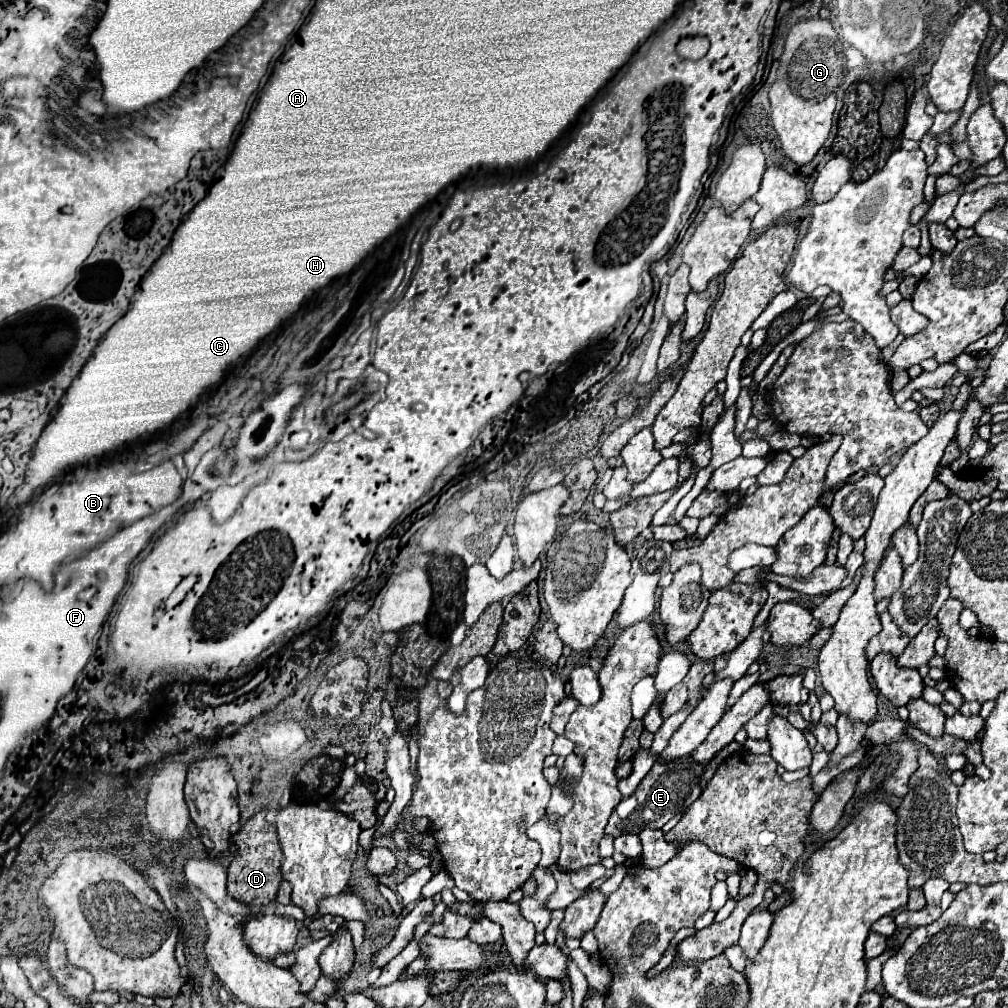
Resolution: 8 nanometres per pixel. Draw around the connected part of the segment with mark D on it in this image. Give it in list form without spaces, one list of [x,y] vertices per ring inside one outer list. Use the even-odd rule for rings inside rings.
[[[258,811],[254,817],[250,817],[238,831],[238,835],[232,837],[232,845],[236,847],[234,859],[228,867],[228,893],[234,899],[240,901],[250,901],[254,907],[260,907],[262,903],[266,905],[276,897],[278,885],[282,881],[280,875],[280,861],[282,861],[282,851],[278,843],[276,829],[272,825],[270,833],[270,823],[262,819],[262,811]]]

